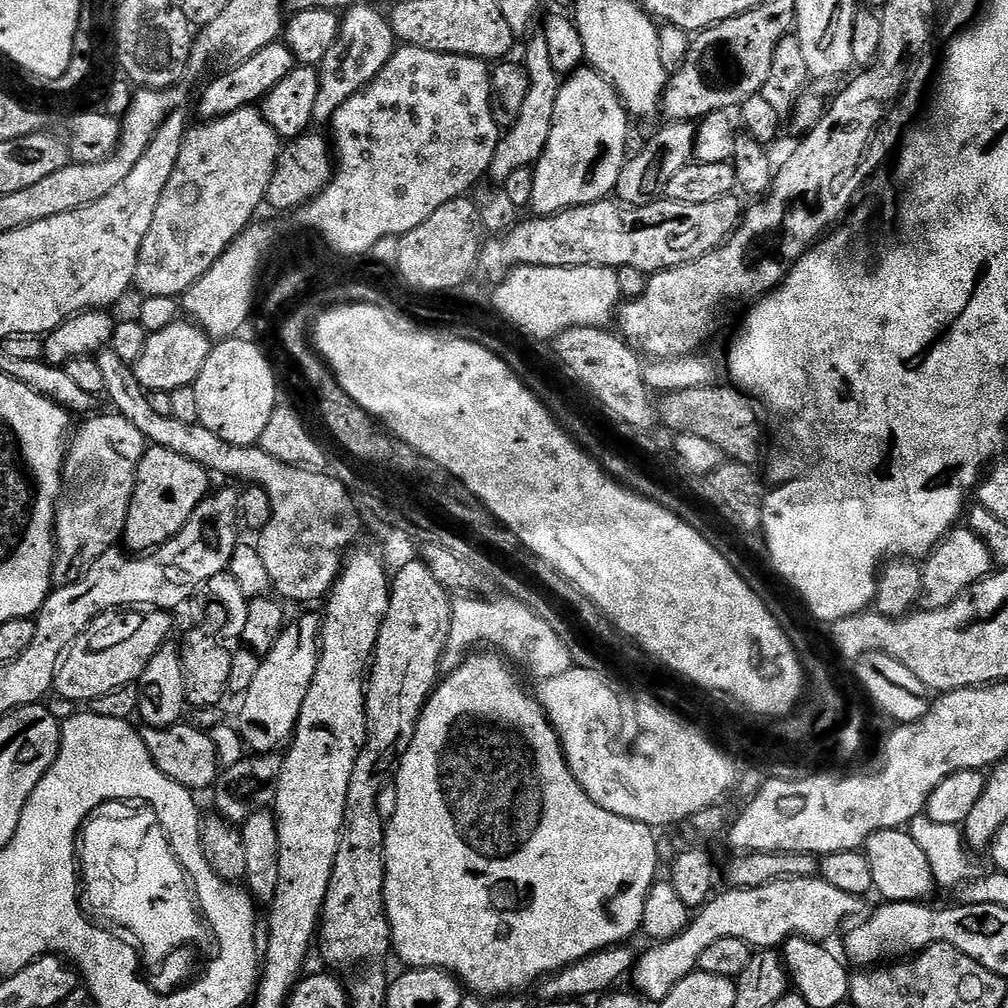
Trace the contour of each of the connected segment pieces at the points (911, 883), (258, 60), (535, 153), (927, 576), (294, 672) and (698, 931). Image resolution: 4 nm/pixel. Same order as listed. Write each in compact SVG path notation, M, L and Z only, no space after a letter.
M891 828L890 830L882 830L881 832L876 832L869 839L868 843L864 845L862 849L865 856L868 857L868 861L870 862L870 878L872 879L872 887L874 889L875 895L880 895L879 898L884 902L924 902L929 898L928 895L931 894L932 891L937 891L938 885L936 883L936 879L934 878L934 870L930 870L930 861L926 859L926 850L922 850L918 846L918 842L914 842L914 838L908 833L907 830L901 830L899 828Z
M283 42L262 46L258 54L239 61L235 66L237 68L232 68L229 72L214 77L212 81L209 79L203 85L205 86L204 93L200 96L199 119L201 121L217 120L226 114L234 114L234 110L259 105L264 96L270 94L270 90L274 90L274 86L278 86L282 78L286 78L286 74L290 74L298 67L294 54Z
M542 34L531 35L526 46L522 63L527 70L530 90L527 91L526 100L522 102L519 118L502 135L495 148L494 158L491 159L489 175L496 182L503 182L510 178L516 169L533 167L539 160L546 142L550 138L550 128L553 125L554 102L557 101L558 90L562 78L551 65L550 53L547 52L546 38Z
M957 526L936 545L936 549L923 561L920 573L919 607L925 612L942 610L946 606L950 606L950 602L954 602L954 598L958 598L967 588L992 575L993 571L992 555L986 544L976 534L971 532L967 526Z
M319 615L300 616L293 624L291 621L278 642L274 642L274 650L270 650L270 654L261 659L258 674L254 682L250 682L250 690L243 693L244 705L240 708L240 722L238 721L240 736L249 753L272 754L291 741L302 702L306 702L306 694L314 682L320 661L321 623Z
M819 875L775 880L766 886L758 886L757 888L729 887L727 891L717 891L712 899L695 913L694 919L686 930L682 930L682 934L663 942L653 943L648 946L652 948L646 949L641 956L639 953L630 973L630 981L632 980L633 984L631 987L643 996L645 1001L659 1002L664 1000L666 994L670 994L670 990L674 990L674 986L678 986L678 982L682 982L682 978L686 978L690 973L699 969L702 953L714 942L719 942L721 938L742 938L742 942L752 945L756 950L779 949L784 941L789 940L791 936L805 936L808 940L828 942L828 939L840 927L843 929L849 922L863 917L866 912L865 901L861 897L846 894L846 890L838 890L838 886L830 886L830 882L826 882Z

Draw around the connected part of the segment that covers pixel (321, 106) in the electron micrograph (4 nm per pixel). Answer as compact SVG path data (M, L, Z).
M357 2L347 9L340 22L338 38L334 46L330 46L330 54L326 54L319 69L320 89L318 98L314 101L313 121L317 125L327 125L347 100L354 98L354 94L363 92L371 84L372 79L384 69L386 62L390 62L397 47L397 38L392 33L392 25L385 13L383 16L378 9L371 8L364 2Z

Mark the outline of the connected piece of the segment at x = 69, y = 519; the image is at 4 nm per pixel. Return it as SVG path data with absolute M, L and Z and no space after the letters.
M119 414L100 415L85 419L88 421L71 433L64 453L64 487L56 506L56 557L52 563L52 583L57 588L79 580L94 561L121 543L130 498L136 489L136 468L146 451L144 436L134 422Z

